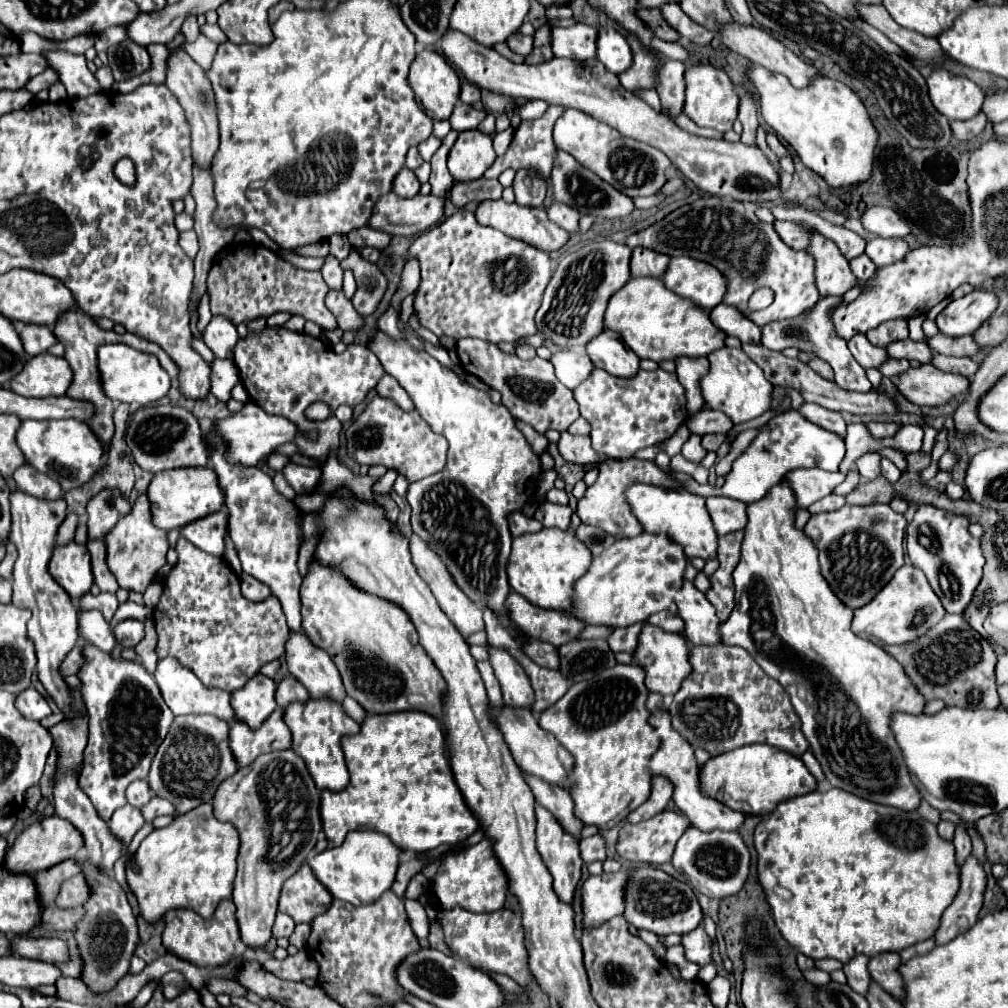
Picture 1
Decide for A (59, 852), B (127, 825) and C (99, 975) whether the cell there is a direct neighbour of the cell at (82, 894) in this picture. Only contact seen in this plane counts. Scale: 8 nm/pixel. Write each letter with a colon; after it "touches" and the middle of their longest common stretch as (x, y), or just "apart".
A: apart
B: apart
C: touches (89, 885)

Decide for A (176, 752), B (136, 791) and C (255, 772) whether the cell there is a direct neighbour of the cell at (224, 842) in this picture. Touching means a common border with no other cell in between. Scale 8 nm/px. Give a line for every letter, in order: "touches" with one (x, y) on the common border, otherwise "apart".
A: touches (193, 808)
B: apart
C: touches (239, 846)

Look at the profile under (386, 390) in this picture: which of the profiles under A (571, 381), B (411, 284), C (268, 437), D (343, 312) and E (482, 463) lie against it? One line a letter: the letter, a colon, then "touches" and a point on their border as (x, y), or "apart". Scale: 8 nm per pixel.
A: apart
B: apart
C: apart
D: apart
E: touches (402, 388)

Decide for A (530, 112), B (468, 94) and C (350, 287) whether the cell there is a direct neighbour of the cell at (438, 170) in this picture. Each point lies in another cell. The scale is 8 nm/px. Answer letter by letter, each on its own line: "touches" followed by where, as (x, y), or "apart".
A: apart
B: apart
C: apart

